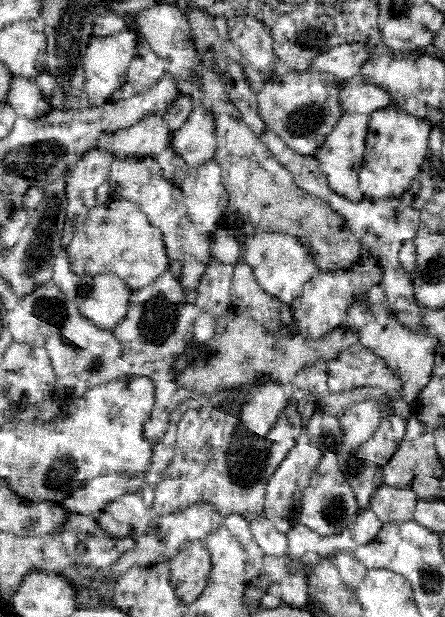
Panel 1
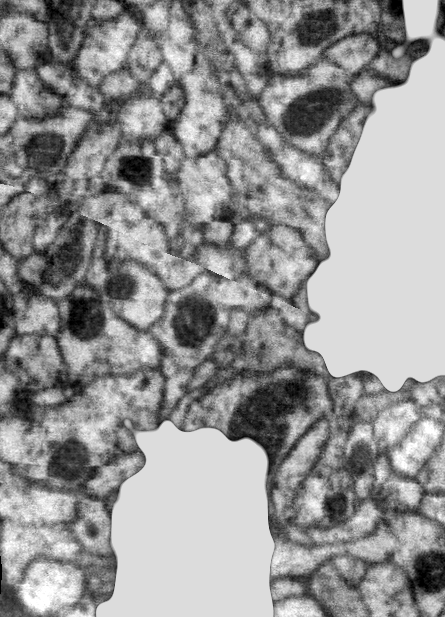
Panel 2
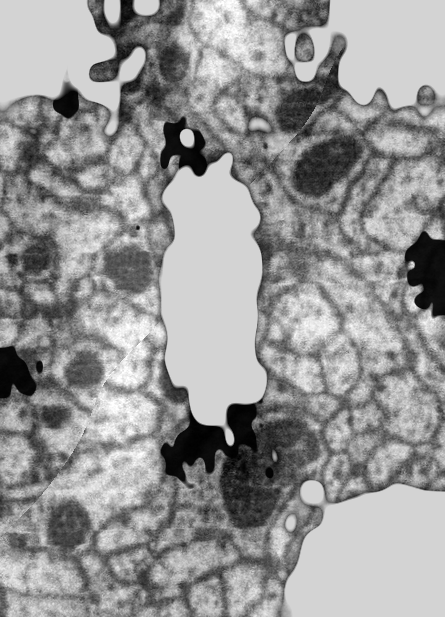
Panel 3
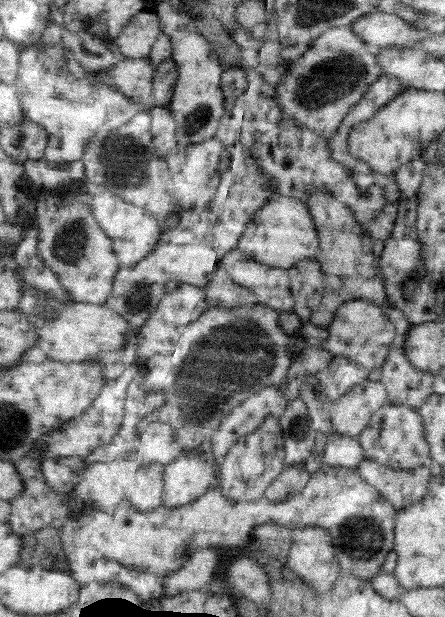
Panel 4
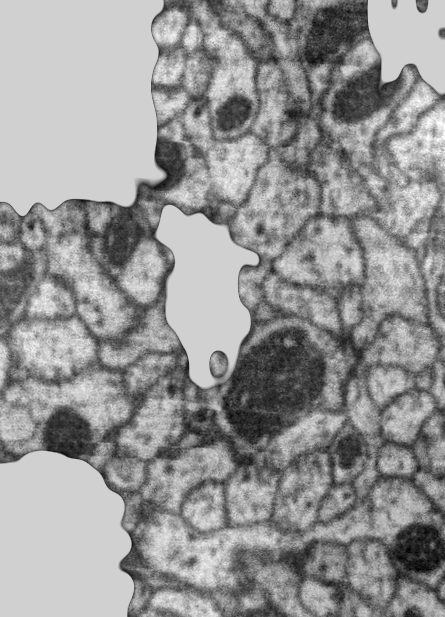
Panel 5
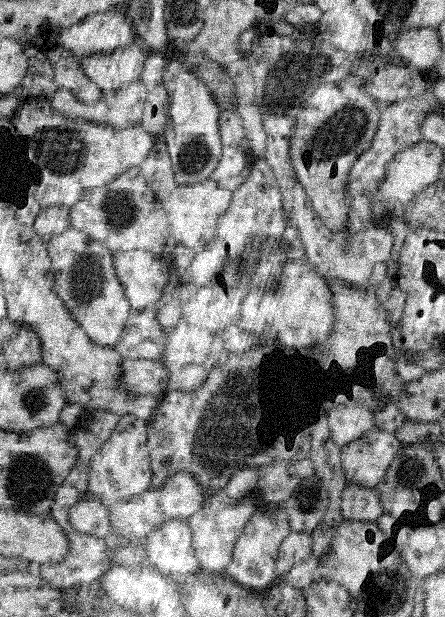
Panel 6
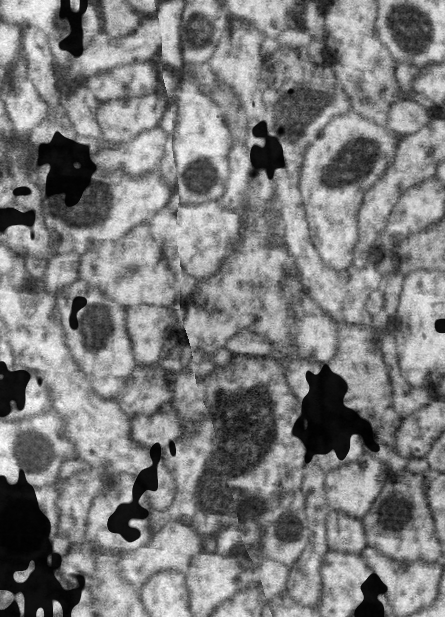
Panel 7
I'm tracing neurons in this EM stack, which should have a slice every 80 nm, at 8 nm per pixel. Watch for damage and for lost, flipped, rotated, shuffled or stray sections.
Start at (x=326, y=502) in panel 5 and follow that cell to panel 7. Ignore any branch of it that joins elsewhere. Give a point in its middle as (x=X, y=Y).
(x=272, y=578)

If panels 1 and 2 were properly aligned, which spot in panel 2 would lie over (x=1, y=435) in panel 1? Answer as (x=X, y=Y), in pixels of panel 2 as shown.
(x=6, y=423)

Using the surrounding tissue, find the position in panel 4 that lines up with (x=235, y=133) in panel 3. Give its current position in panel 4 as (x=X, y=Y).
(x=250, y=41)

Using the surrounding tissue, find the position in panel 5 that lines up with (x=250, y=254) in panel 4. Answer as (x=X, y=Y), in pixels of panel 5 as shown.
(x=288, y=274)

